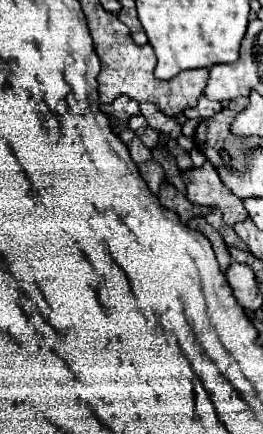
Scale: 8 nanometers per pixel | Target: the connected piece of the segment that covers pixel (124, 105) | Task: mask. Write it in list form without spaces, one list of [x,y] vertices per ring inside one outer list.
[[[118,96],[114,102],[110,104],[104,104],[102,106],[102,112],[104,114],[110,114],[118,120],[128,120],[130,116],[136,116],[140,114],[140,104],[128,96]]]

